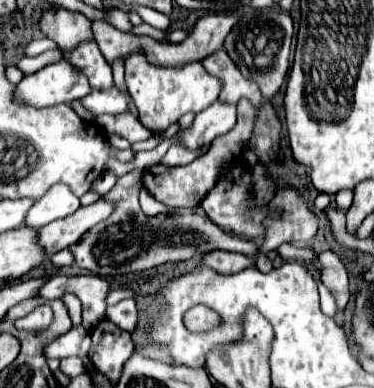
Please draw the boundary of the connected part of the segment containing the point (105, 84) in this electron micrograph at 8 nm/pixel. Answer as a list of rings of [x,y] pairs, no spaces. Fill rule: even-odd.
[[[84,41],[72,51],[62,51],[64,59],[74,63],[76,67],[82,69],[82,73],[90,79],[92,89],[110,89],[114,85],[112,81],[112,69],[106,63],[104,55],[100,53],[96,41]]]

